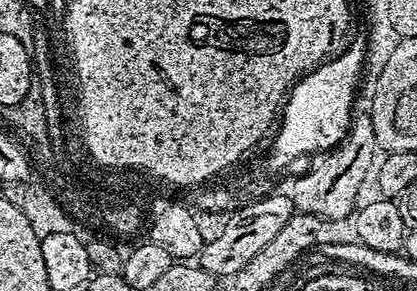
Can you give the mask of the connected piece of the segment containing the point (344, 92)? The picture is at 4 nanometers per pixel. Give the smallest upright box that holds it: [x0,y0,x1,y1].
[267,40,366,170]

